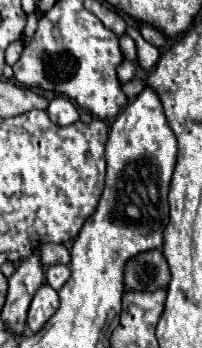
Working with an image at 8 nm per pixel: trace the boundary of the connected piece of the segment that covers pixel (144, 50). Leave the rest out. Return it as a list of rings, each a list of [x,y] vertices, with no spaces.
[[[128,27],[126,31],[134,41],[136,41],[136,47],[138,47],[138,63],[142,65],[142,69],[150,69],[156,65],[160,53],[154,45],[150,45],[148,41],[144,41],[144,37],[140,35],[140,31],[136,27]]]

